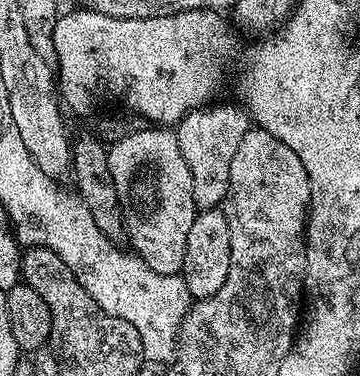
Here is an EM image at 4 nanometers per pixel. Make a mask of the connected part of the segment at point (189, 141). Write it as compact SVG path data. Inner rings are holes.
M232 103L212 106L188 112L174 127L178 149L182 149L186 165L190 165L194 201L200 209L216 209L223 204L230 189L230 161L234 161L234 152L250 129L250 116L243 106L235 107Z

